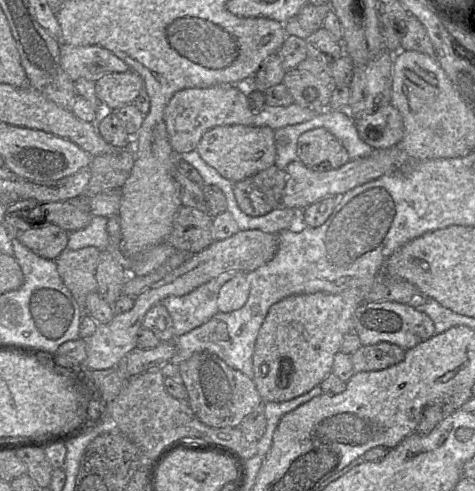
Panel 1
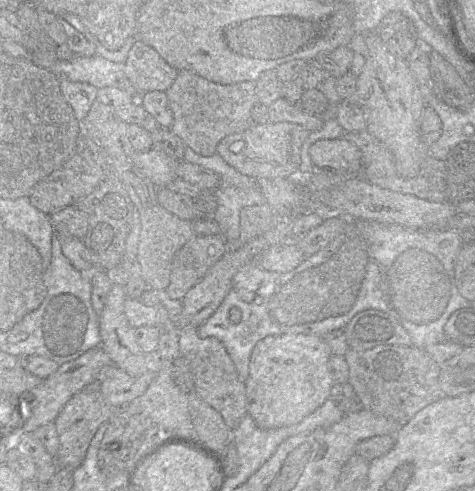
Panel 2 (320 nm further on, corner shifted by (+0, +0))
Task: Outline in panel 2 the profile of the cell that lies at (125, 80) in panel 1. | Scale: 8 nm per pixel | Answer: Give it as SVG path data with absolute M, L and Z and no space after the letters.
M137 41L128 52L124 72L132 90L144 94L166 92L179 71L169 65L154 48Z

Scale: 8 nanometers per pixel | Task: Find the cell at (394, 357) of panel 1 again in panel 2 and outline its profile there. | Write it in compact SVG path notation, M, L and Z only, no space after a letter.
M380 345L367 350L349 348L344 356L349 366L349 383L363 408L405 425L414 415L440 399L442 365L415 346Z

